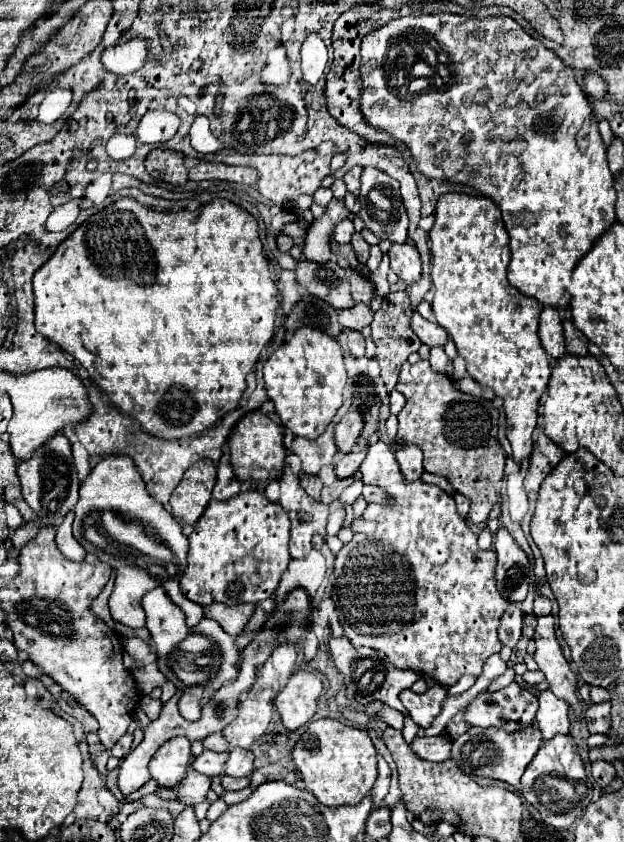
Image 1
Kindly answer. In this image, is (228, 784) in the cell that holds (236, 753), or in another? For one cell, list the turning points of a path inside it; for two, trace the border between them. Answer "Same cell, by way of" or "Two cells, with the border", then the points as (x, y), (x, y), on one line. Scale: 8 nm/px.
Two cells, with the border (224, 775), (237, 778), (250, 776)

